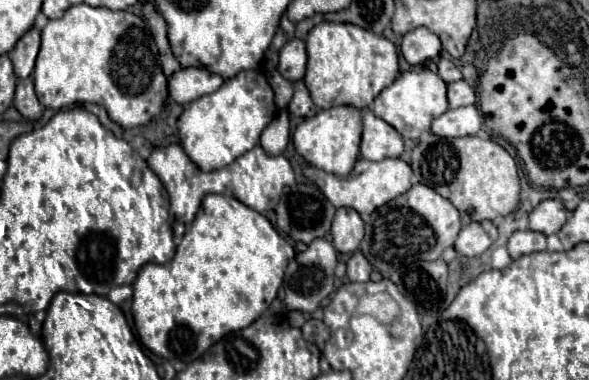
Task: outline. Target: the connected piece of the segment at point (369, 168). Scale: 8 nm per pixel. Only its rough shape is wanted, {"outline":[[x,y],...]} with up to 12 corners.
{"outline":[[358,159],[344,179],[304,165],[326,199],[372,213],[412,185],[402,159]]}

